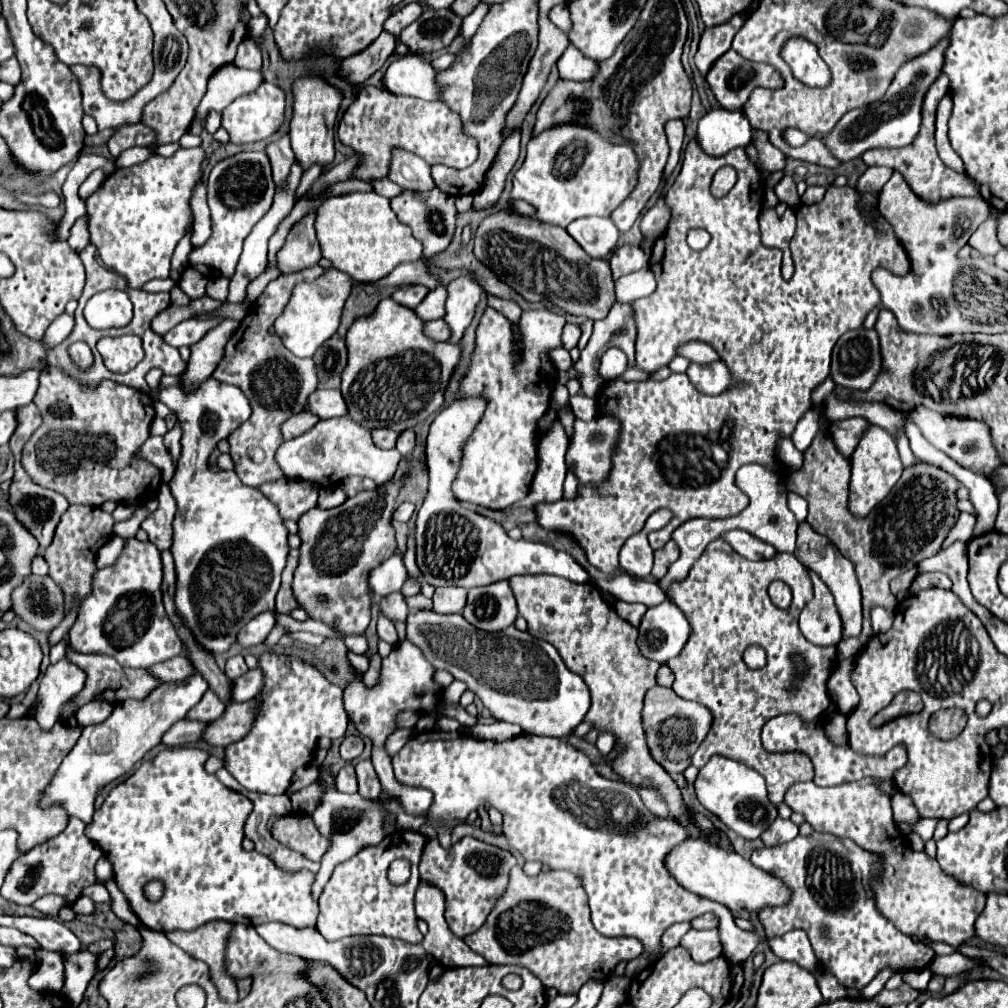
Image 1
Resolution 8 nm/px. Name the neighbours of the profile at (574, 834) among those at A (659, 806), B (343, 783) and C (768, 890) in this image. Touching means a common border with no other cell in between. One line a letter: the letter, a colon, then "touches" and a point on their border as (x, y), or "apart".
A: touches (648, 809)
B: apart
C: touches (684, 887)

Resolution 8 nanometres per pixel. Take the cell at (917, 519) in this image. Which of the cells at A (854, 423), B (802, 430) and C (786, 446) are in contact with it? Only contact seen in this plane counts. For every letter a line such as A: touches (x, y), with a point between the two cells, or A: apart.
A: touches (835, 445)
B: touches (812, 440)
C: touches (801, 463)

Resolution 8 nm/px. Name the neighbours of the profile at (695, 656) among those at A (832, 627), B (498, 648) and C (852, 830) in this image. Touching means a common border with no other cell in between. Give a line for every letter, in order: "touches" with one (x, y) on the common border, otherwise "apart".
A: touches (802, 610)
B: apart
C: touches (792, 785)

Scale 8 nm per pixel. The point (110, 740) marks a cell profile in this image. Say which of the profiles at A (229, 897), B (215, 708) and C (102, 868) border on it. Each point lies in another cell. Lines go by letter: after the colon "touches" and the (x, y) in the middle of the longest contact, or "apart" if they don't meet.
A: touches (91, 817)
B: touches (197, 703)
C: apart

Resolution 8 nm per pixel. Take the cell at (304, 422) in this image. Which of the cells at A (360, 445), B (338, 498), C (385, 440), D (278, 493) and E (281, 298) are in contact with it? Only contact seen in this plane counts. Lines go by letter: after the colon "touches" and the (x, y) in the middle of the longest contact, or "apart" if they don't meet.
A: touches (303, 431)
B: apart
C: apart
D: apart
E: touches (284, 422)

